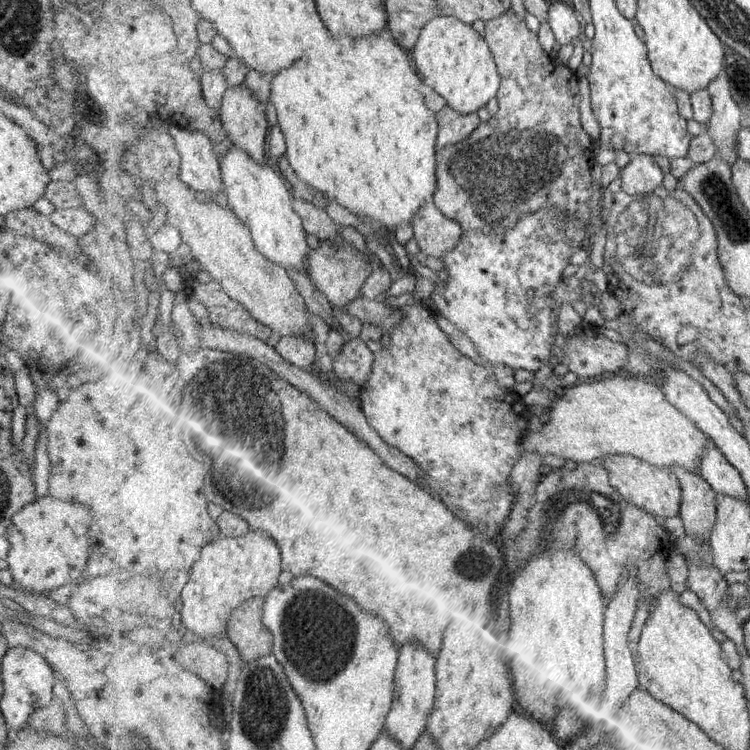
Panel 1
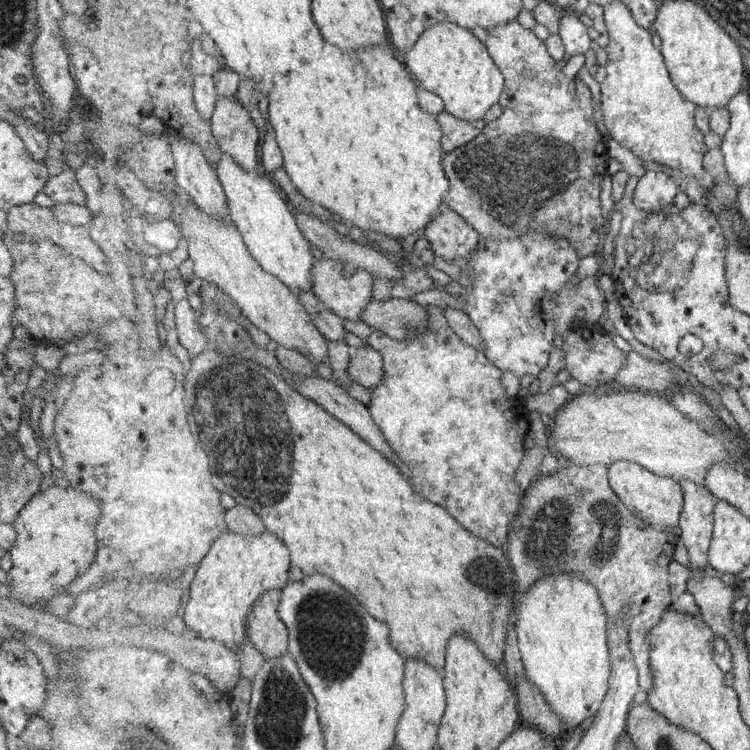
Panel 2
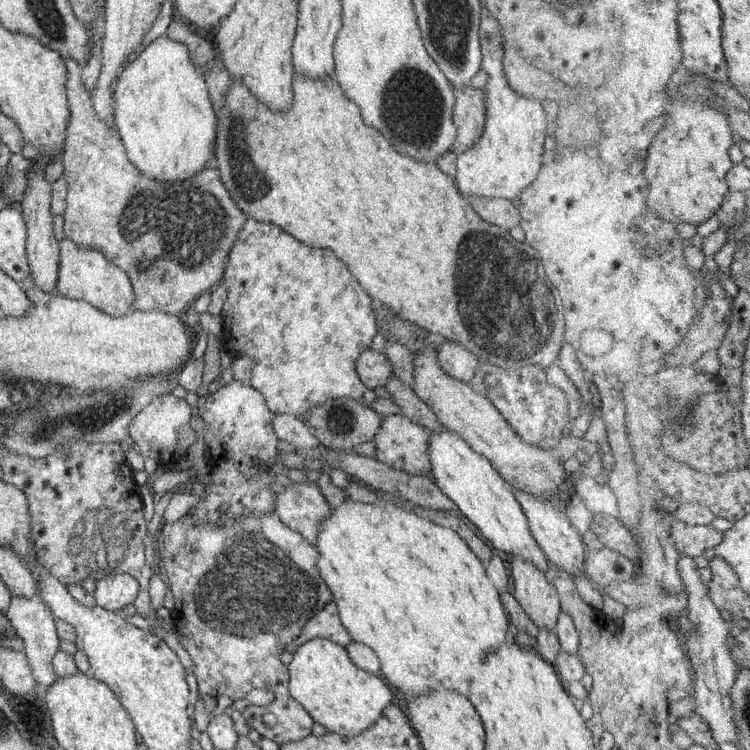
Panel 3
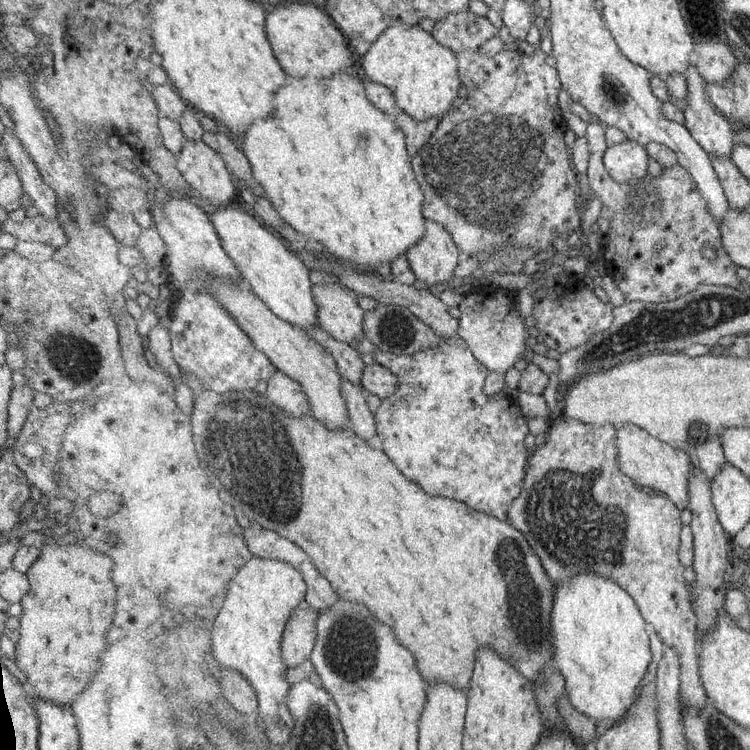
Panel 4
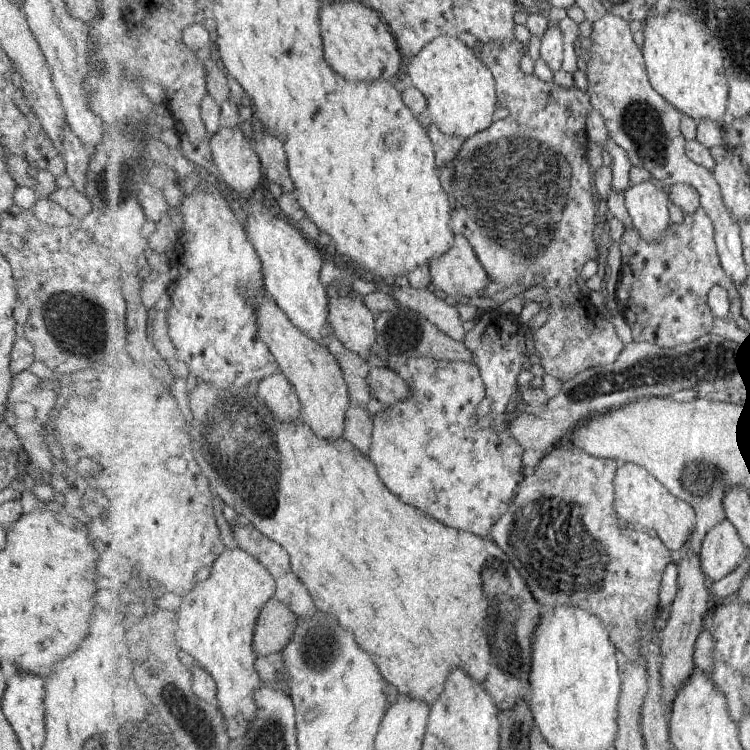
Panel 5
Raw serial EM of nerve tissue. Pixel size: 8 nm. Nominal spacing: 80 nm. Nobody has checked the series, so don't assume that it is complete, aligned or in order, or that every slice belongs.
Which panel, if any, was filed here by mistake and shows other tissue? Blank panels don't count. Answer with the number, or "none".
none

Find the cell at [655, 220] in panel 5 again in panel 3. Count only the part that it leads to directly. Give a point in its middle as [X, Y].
[112, 592]

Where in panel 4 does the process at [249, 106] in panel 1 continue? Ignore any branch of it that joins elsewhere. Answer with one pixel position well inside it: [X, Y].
[203, 165]

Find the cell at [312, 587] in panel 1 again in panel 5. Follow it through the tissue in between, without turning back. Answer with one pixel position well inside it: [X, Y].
[340, 696]

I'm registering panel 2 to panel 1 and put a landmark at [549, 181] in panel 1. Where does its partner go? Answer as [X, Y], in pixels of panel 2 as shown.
[562, 184]

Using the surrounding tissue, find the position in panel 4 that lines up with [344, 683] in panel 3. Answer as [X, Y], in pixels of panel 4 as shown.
[407, 69]

